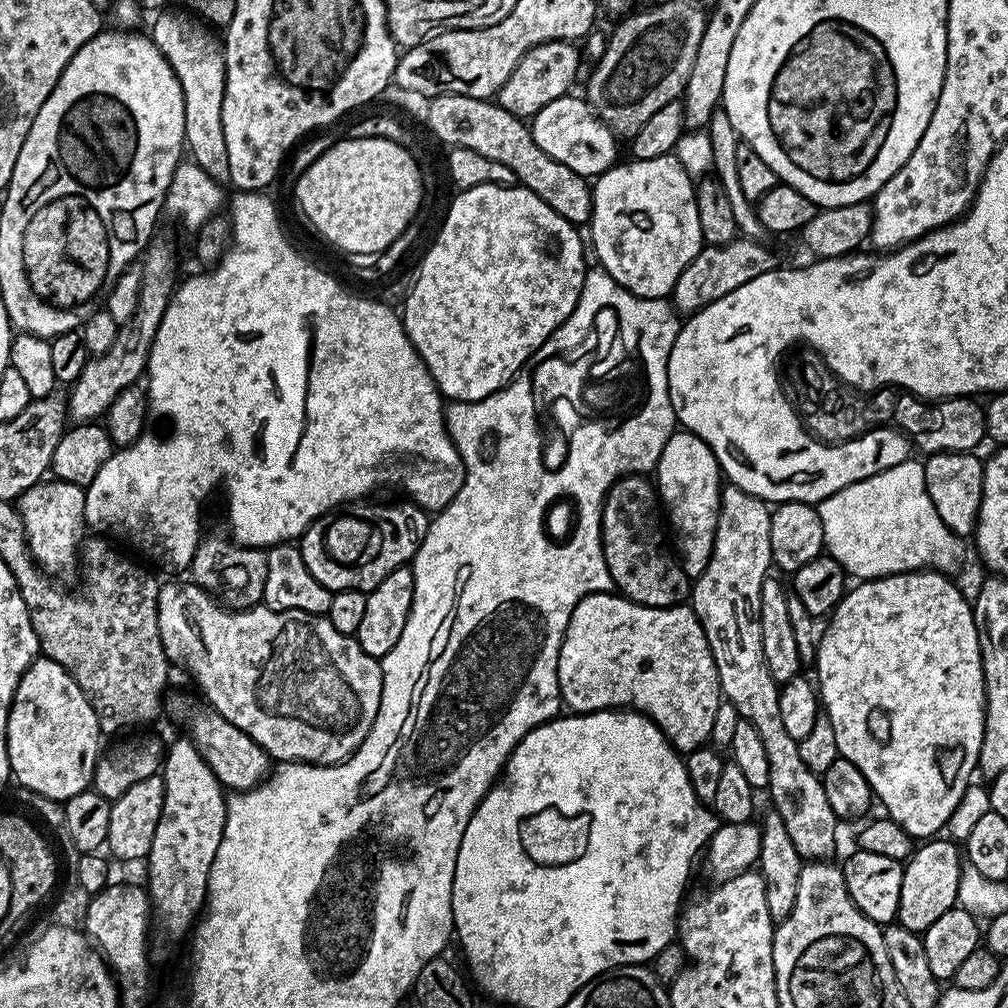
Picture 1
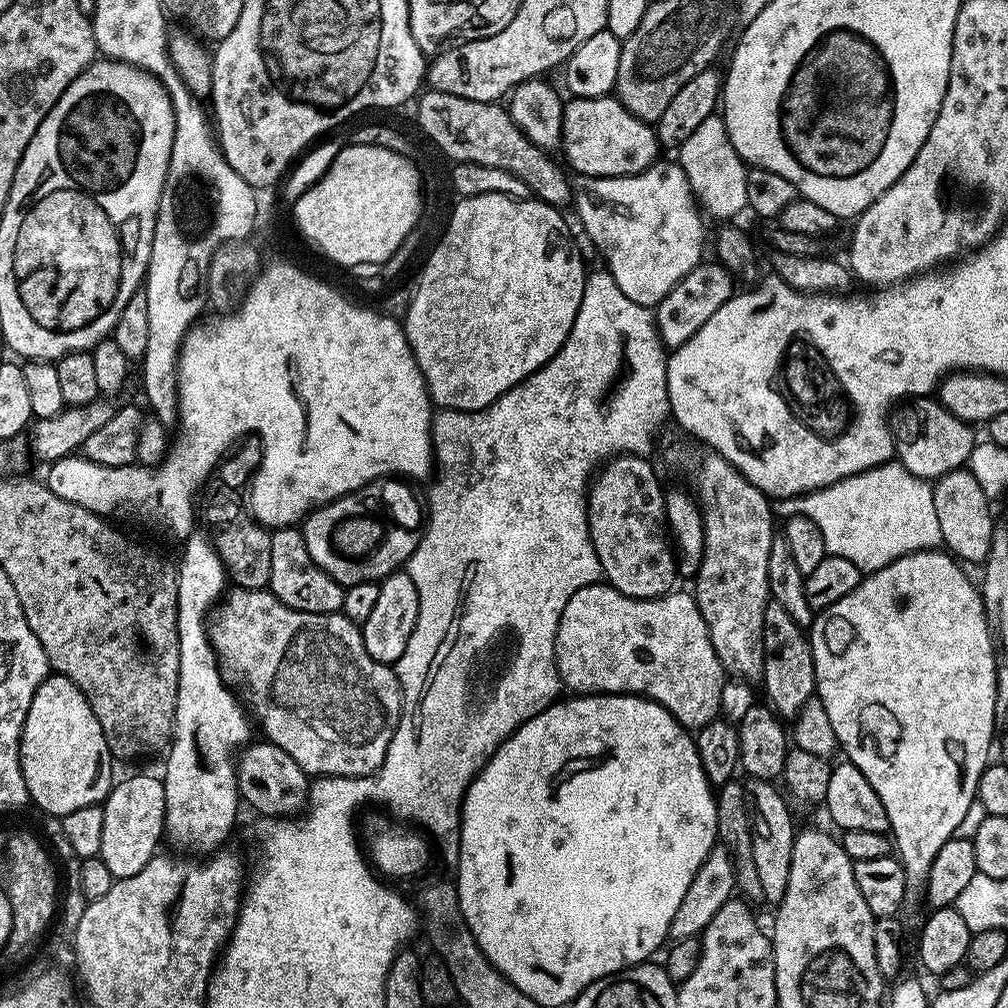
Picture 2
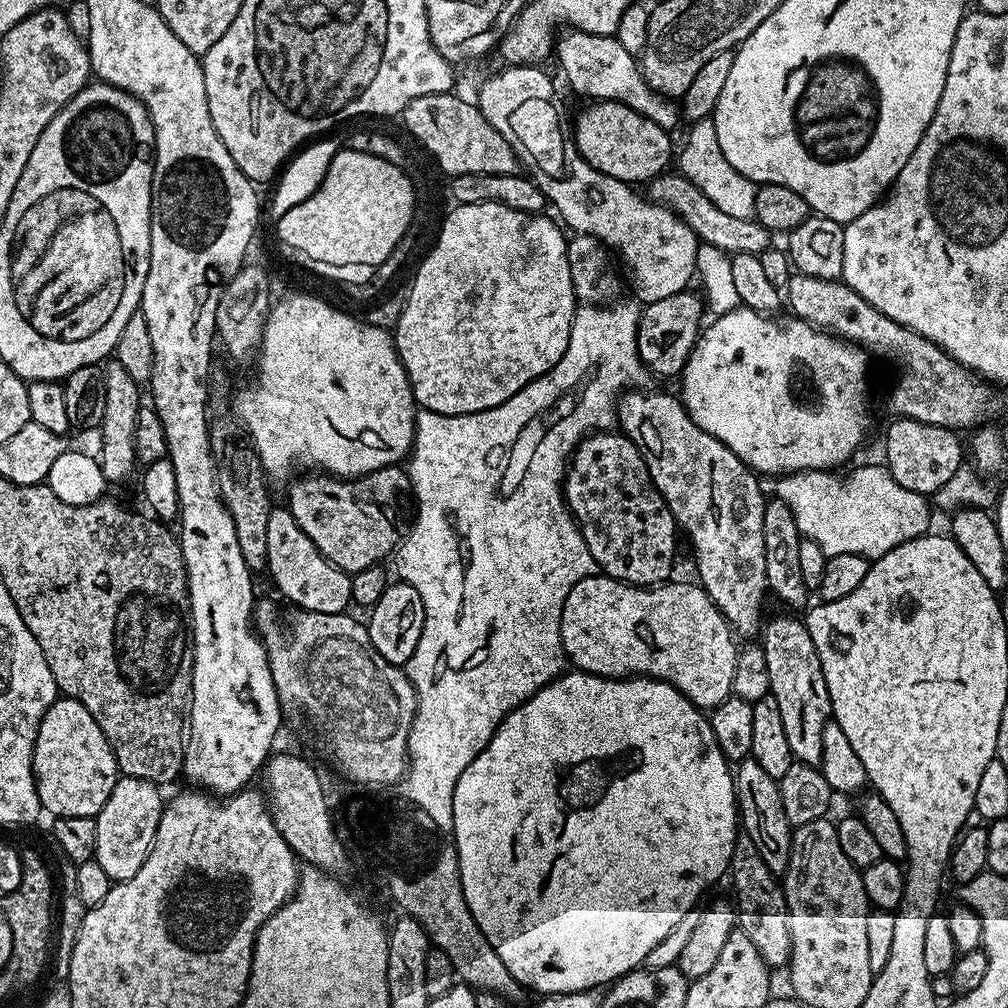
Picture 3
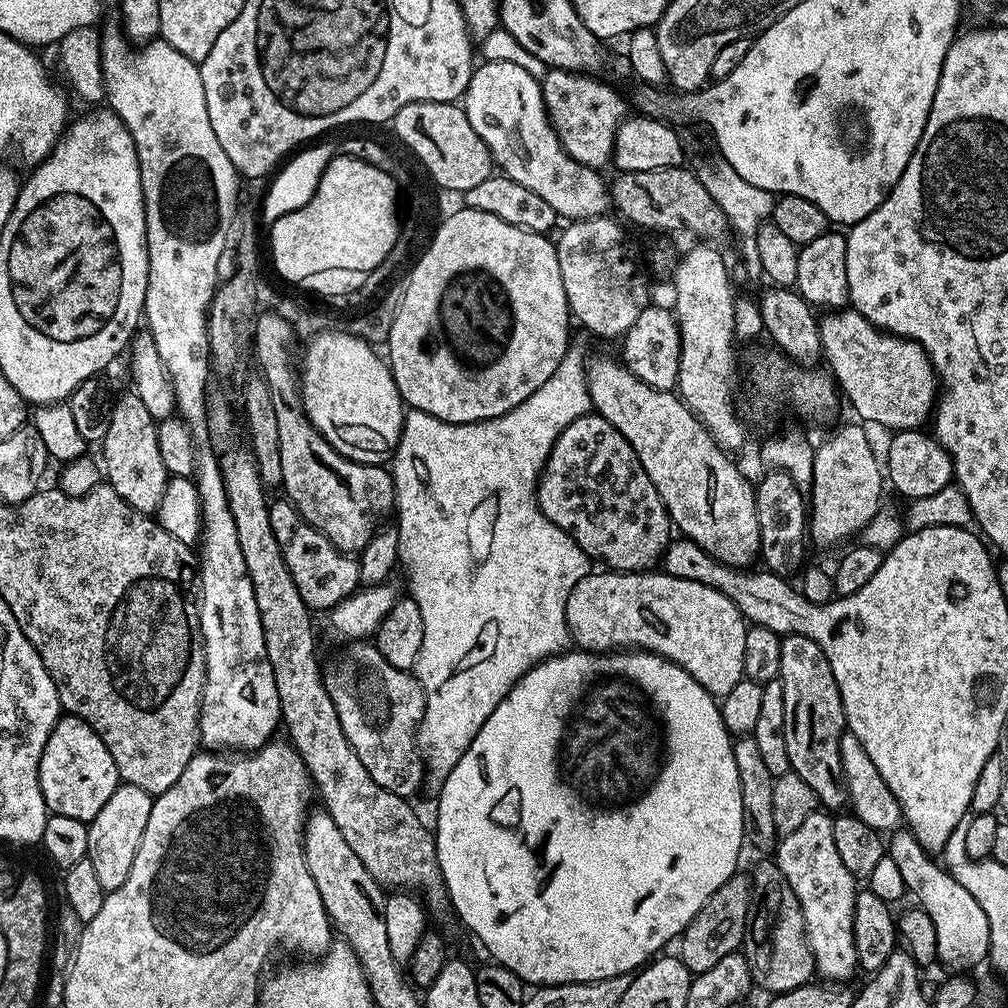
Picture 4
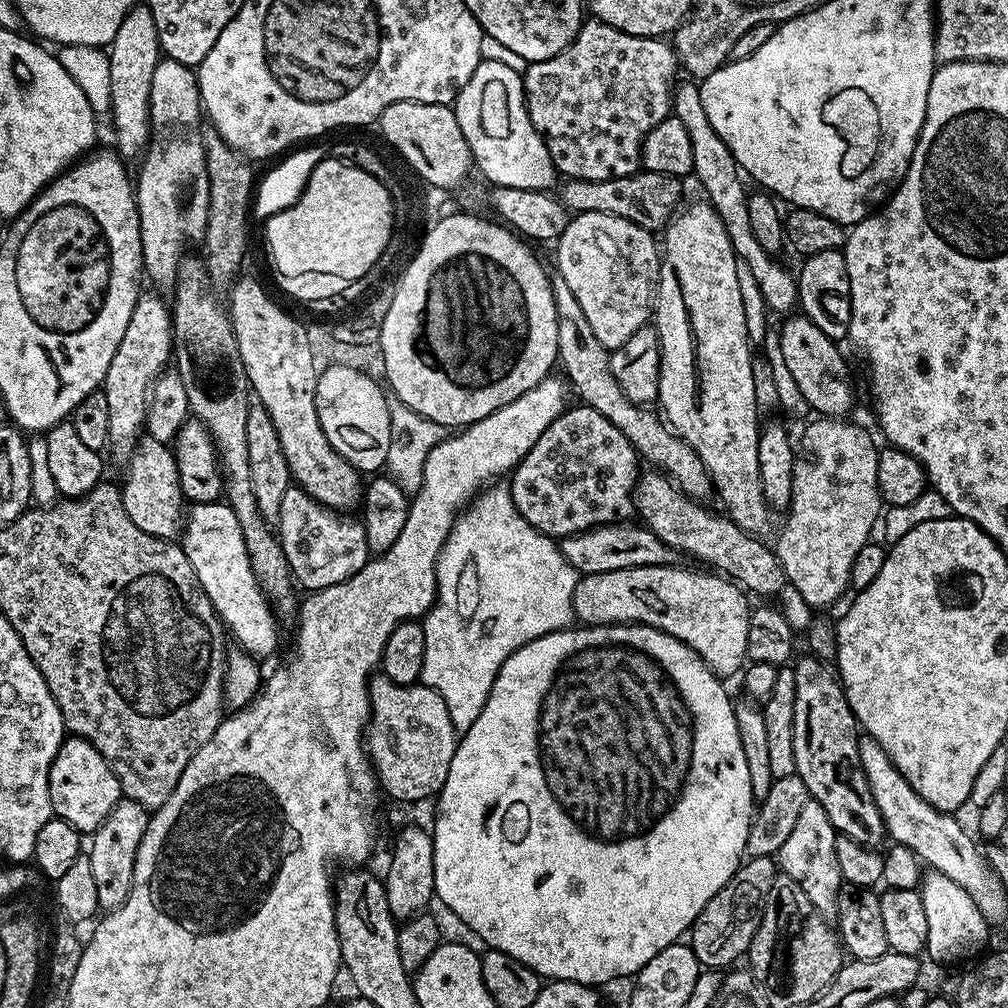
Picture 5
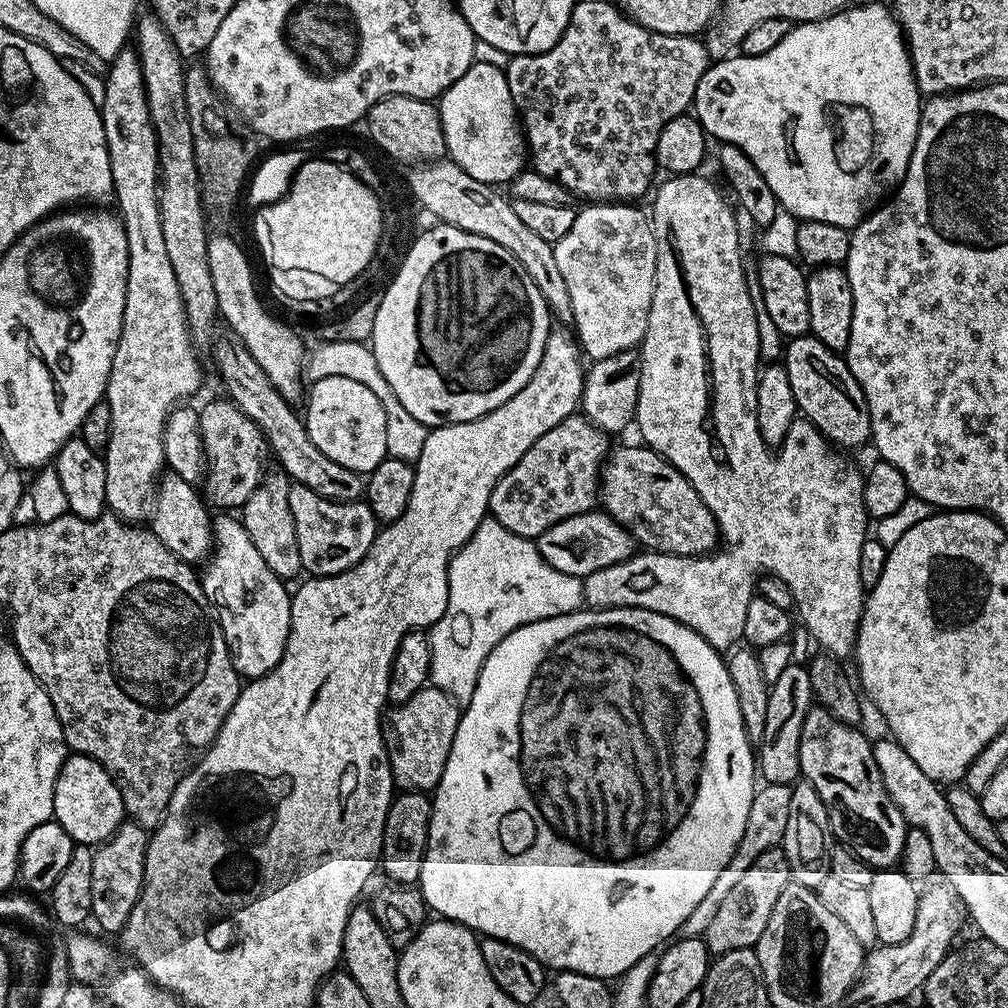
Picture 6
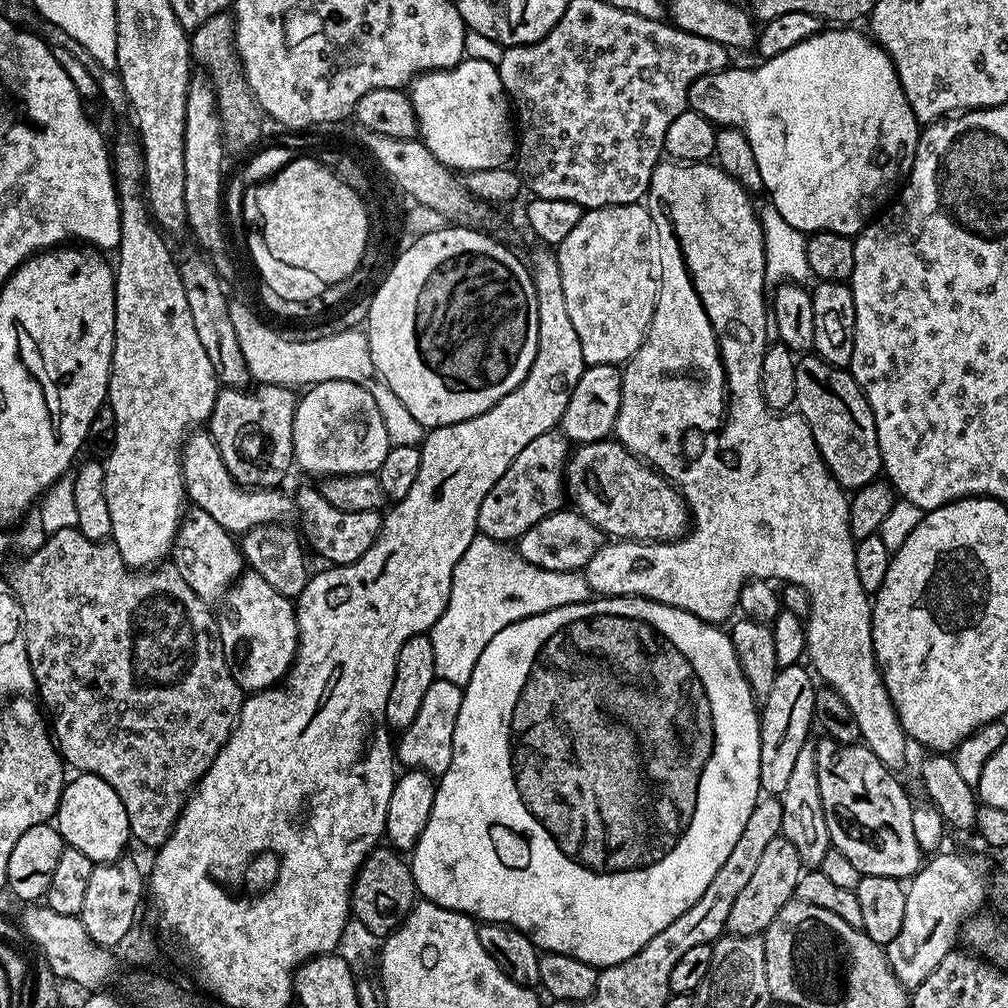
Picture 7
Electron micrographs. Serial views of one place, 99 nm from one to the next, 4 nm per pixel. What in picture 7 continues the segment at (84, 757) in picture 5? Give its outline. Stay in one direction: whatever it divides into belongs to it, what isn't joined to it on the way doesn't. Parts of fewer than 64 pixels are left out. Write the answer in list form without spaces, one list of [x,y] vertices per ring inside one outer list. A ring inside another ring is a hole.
[[[81,772],[73,777],[65,783],[64,793],[60,795],[54,827],[67,847],[82,850],[93,865],[112,864],[125,855],[124,847],[130,844],[126,806],[122,806],[122,798],[114,794],[114,786],[110,786],[110,782],[102,782],[98,774]]]

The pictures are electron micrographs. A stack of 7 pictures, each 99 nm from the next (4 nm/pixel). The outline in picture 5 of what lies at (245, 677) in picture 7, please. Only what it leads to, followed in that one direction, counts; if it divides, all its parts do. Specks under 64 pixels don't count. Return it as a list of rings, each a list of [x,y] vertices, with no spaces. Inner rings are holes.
[[[226,502],[191,505],[182,524],[182,547],[186,558],[190,558],[190,566],[194,566],[194,574],[202,590],[210,598],[212,608],[216,611],[221,625],[230,633],[231,639],[233,636],[240,643],[237,645],[250,656],[263,658],[270,655],[280,642],[280,632],[276,629],[278,617],[272,611],[268,596],[254,574],[250,554],[246,550],[246,538],[242,538],[242,526],[238,526],[238,518],[235,517],[232,507]]]

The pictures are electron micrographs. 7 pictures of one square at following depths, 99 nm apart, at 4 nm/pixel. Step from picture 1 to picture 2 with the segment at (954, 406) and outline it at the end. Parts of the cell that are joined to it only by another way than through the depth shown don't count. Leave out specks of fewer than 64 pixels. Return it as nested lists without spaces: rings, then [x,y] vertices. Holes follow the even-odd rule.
[[[918,396],[905,399],[892,414],[892,441],[896,447],[895,459],[910,474],[935,482],[941,476],[965,467],[978,443],[978,436],[972,433],[973,425],[955,417],[936,398]]]

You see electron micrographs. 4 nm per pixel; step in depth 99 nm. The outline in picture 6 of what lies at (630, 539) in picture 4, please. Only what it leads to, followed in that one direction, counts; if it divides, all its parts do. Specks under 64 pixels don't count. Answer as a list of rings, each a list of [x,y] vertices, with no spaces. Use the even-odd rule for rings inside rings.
[[[583,414],[568,416],[558,422],[554,430],[546,430],[546,434],[542,434],[542,438],[538,438],[538,442],[534,442],[534,446],[530,446],[530,450],[526,450],[526,454],[522,454],[516,465],[494,486],[488,503],[491,519],[506,526],[506,530],[535,541],[536,537],[550,530],[550,526],[583,512],[593,511],[601,495],[601,468],[610,453],[608,440],[609,433],[589,422]]]

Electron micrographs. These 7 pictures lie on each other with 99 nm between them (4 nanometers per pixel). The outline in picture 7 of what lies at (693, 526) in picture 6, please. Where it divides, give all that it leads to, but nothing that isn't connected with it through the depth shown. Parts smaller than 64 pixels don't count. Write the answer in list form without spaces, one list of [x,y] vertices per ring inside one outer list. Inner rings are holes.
[[[614,438],[575,447],[565,463],[565,485],[571,501],[574,500],[575,511],[607,537],[638,540],[640,543],[671,543],[689,529],[690,513],[675,485]]]

